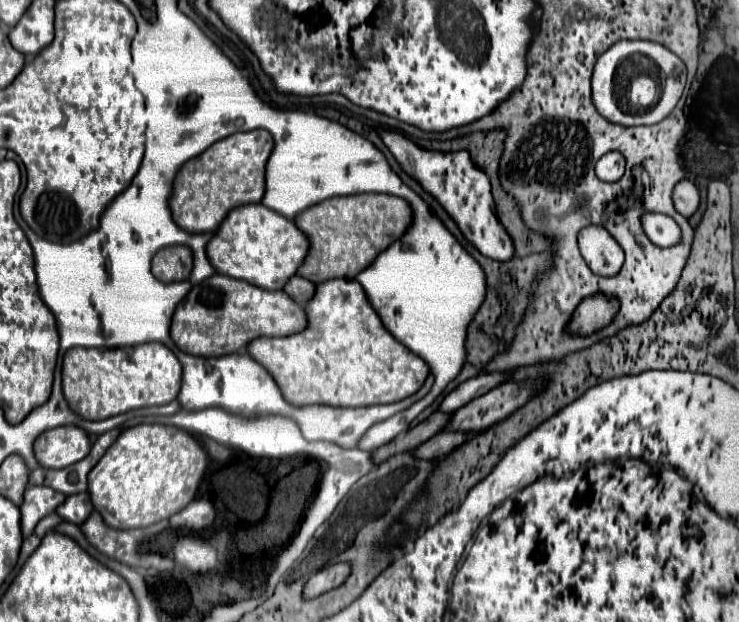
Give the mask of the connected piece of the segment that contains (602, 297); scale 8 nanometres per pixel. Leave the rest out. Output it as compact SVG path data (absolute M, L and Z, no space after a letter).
M601 292L593 294L577 304L575 312L571 314L571 320L565 326L565 332L577 336L591 336L601 328L609 326L617 312L619 300L615 296L607 296Z

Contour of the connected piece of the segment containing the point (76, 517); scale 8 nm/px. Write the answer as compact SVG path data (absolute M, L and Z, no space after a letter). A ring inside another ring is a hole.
M73 494L69 496L63 506L59 506L57 514L67 520L67 522L73 522L73 524L83 524L89 514L93 512L93 502L91 502L91 510L89 510L89 494Z

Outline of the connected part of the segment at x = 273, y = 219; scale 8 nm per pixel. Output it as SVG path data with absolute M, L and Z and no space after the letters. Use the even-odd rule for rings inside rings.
M247 204L231 210L211 242L207 256L219 274L247 280L265 290L283 290L287 280L309 254L309 238L295 226L293 220L277 214L263 204Z

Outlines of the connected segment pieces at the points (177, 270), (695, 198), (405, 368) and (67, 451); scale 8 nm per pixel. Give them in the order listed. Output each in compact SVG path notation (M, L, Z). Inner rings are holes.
M169 246L155 254L153 274L163 282L187 280L191 274L191 248L189 246Z
M683 180L675 186L675 194L673 194L673 202L675 202L675 208L679 210L679 214L683 214L685 218L693 216L699 208L699 190L693 182L689 180Z
M357 280L319 284L305 310L309 326L303 332L287 338L259 338L247 346L247 352L271 372L287 402L295 406L391 404L415 394L429 376L425 360L385 330Z
M59 426L35 440L35 456L43 468L65 468L91 450L91 438L79 426Z

